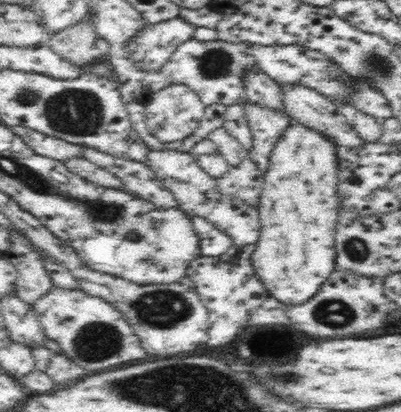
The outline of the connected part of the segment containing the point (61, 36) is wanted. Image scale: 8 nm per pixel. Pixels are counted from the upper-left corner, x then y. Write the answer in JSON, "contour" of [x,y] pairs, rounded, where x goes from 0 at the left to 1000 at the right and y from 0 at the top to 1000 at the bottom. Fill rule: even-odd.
{"contour":[[[217,39],[202,53],[127,83],[117,109],[160,143],[207,160],[212,148],[232,138],[227,119],[242,92],[229,44]]]}

